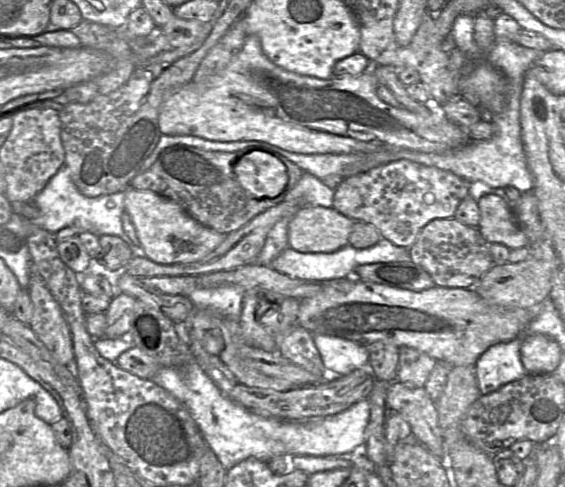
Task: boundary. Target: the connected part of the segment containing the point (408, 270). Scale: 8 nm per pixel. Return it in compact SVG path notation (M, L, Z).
M410 260L359 265L355 267L354 275L362 281L410 291L423 291L435 286L430 275Z

